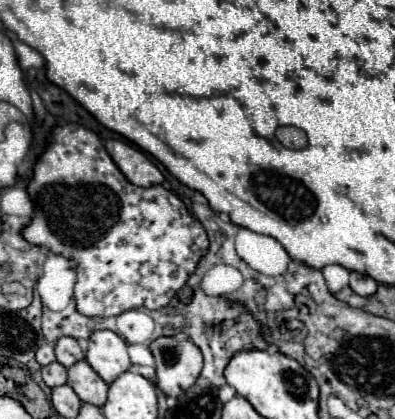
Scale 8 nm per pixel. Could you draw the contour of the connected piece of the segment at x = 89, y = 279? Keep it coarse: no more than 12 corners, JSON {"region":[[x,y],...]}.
{"region":[[56,125],[22,237],[76,263],[76,309],[164,309],[208,235]]}

